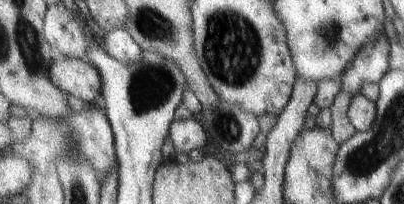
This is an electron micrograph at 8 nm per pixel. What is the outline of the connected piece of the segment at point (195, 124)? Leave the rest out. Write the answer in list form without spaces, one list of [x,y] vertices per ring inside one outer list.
[[[200,117],[178,120],[172,123],[169,131],[170,140],[176,152],[192,153],[208,145],[208,135],[204,131]]]

